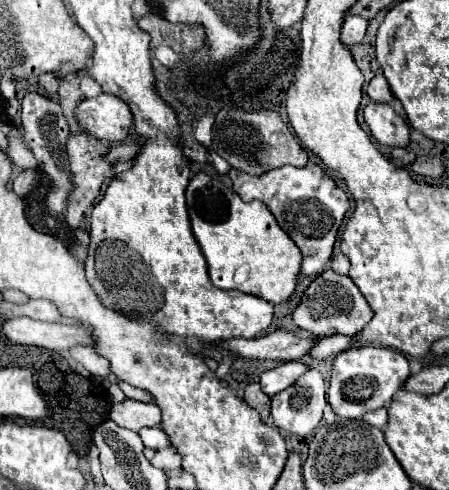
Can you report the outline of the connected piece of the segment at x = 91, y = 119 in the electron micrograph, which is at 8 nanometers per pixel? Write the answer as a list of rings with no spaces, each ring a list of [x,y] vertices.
[[[98,94],[96,98],[82,100],[74,112],[76,122],[84,132],[100,142],[122,142],[132,130],[132,114],[128,104],[112,94]]]

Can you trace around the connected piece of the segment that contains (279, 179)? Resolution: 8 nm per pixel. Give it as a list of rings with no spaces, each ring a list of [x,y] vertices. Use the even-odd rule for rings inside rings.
[[[310,162],[304,168],[282,166],[260,176],[250,176],[240,170],[230,170],[228,176],[232,178],[236,194],[240,194],[244,202],[262,200],[270,208],[270,212],[276,216],[280,228],[300,248],[302,252],[300,274],[310,276],[310,274],[324,272],[326,262],[332,256],[332,248],[334,248],[342,218],[346,210],[350,208],[348,194],[316,162]]]

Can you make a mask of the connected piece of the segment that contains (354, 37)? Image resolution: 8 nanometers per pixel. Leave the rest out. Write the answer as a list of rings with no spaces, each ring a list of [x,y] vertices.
[[[348,14],[344,18],[344,24],[342,24],[342,42],[346,46],[362,42],[362,38],[366,34],[366,26],[368,26],[366,18],[362,18],[362,16],[350,16]]]

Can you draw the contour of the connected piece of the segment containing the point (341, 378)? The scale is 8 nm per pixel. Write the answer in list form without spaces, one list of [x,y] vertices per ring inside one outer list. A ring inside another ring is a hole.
[[[362,346],[342,350],[334,360],[332,380],[328,388],[328,404],[340,418],[360,418],[366,412],[378,410],[386,402],[390,402],[392,396],[404,388],[408,376],[410,376],[408,360],[392,348]]]

